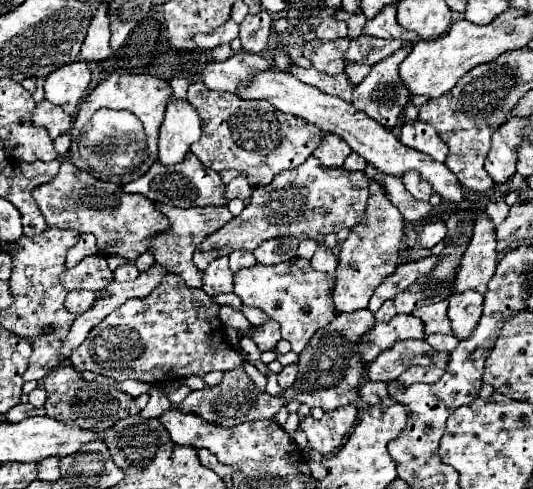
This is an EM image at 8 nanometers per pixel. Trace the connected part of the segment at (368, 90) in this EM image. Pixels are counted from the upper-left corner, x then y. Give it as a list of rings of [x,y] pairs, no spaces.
[[[402,46],[400,50],[392,52],[392,54],[390,54],[388,58],[384,58],[382,62],[374,64],[372,70],[370,70],[370,74],[360,82],[358,88],[354,88],[352,106],[356,106],[356,110],[368,114],[372,120],[380,122],[380,124],[386,126],[388,130],[392,130],[392,128],[398,124],[398,120],[400,120],[400,116],[402,116],[406,104],[408,104],[410,98],[412,98],[412,94],[408,92],[408,88],[404,86],[404,82],[400,80],[400,74],[398,74],[398,66],[400,66],[400,62],[410,54],[410,50],[412,50],[412,46]]]

